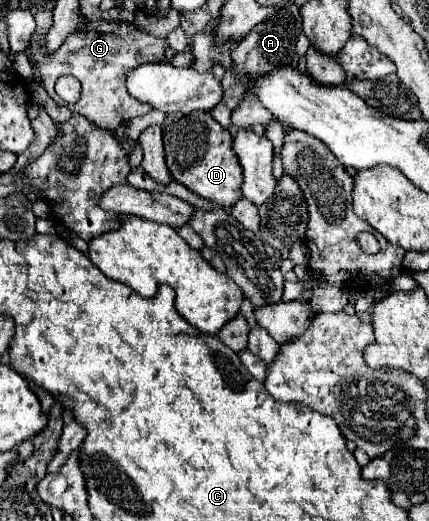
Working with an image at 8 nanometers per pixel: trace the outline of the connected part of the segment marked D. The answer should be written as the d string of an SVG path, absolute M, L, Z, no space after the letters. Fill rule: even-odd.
M193 111L189 115L169 113L163 121L163 143L165 161L171 177L191 189L195 195L209 199L221 207L231 207L241 199L243 171L239 159L233 151L233 135L229 129L221 127L205 111ZM205 147L205 151L203 151Z

